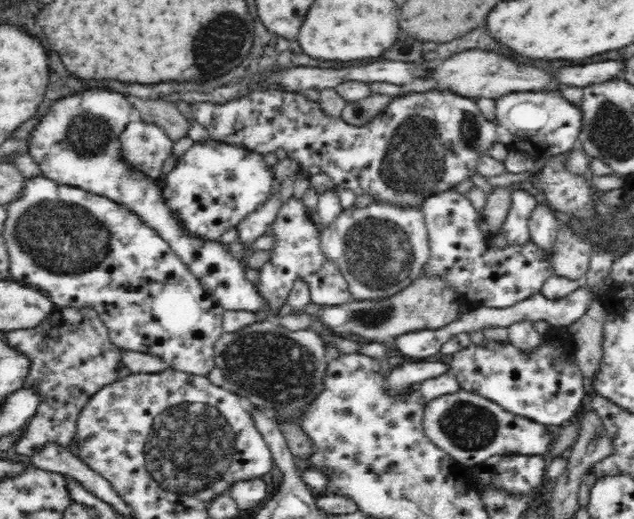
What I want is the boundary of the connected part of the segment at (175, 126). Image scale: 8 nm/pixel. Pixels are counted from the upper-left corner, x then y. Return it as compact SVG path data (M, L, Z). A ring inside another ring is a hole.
M135 99L135 105L144 117L143 122L160 127L171 141L187 137L190 121L181 115L181 111L175 105L141 99Z

